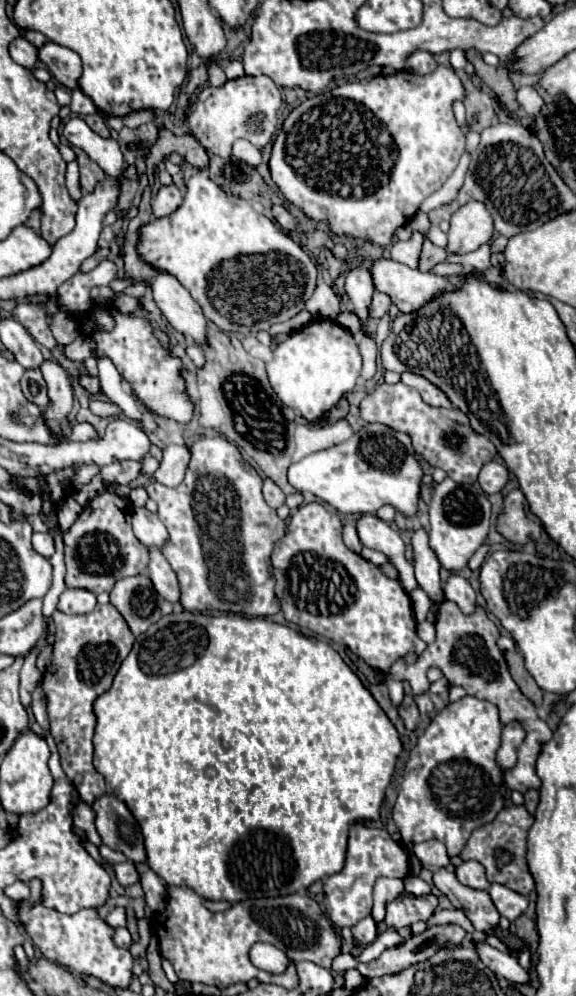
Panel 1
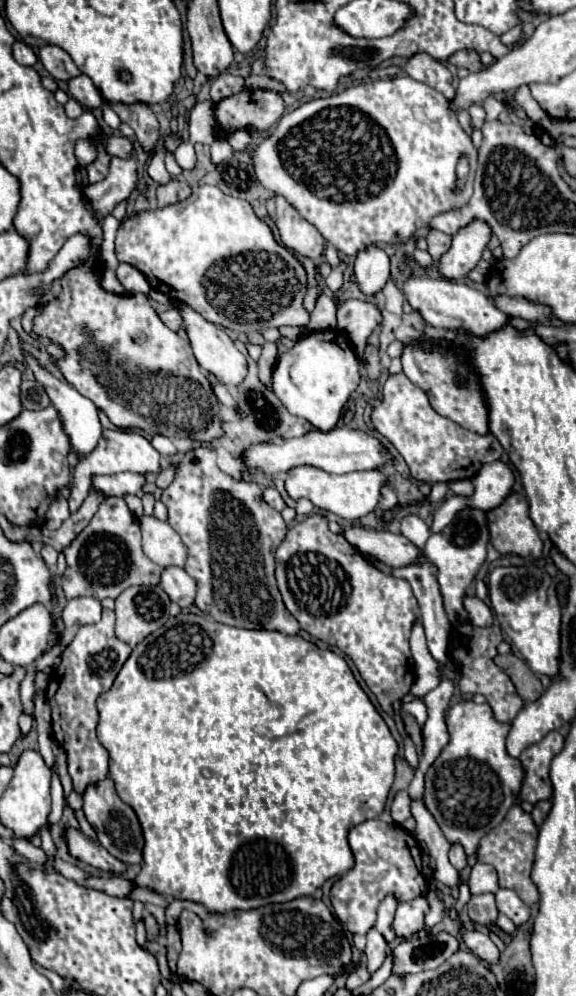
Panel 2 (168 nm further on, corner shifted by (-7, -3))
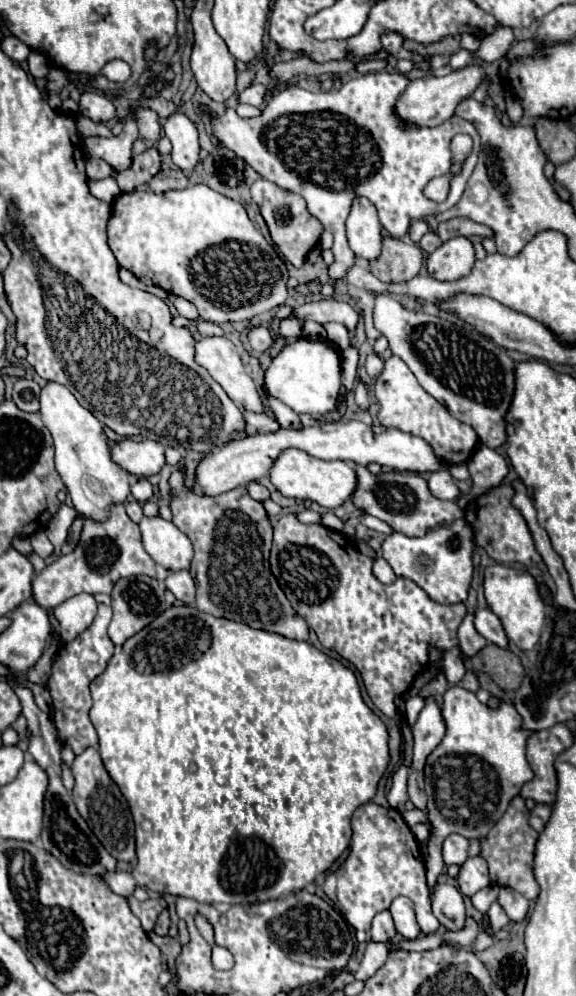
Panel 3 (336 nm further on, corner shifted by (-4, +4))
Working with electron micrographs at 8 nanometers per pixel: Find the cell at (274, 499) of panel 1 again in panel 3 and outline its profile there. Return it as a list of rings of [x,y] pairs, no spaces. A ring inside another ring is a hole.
[[[251,482],[251,484],[247,486],[247,492],[249,492],[249,496],[251,496],[253,500],[259,500],[259,502],[265,502],[265,500],[269,498],[269,490],[267,490],[265,486],[261,486],[259,482]]]

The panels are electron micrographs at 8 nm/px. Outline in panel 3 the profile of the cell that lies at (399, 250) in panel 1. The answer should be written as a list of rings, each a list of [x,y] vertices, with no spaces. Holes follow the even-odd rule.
[[[427,232],[427,234],[421,238],[421,242],[419,242],[419,246],[421,246],[425,252],[433,252],[433,250],[437,250],[441,244],[443,244],[443,240],[441,240],[435,232]]]

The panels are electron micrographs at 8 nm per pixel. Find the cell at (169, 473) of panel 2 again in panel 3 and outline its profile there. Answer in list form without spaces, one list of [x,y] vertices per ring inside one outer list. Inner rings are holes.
[[[139,478],[137,482],[133,482],[131,486],[131,496],[137,500],[137,502],[147,502],[149,498],[153,498],[153,486],[149,484],[147,478]]]

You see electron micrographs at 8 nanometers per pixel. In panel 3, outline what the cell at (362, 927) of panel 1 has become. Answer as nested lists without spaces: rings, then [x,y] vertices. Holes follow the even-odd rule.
[[[369,942],[367,944],[367,950],[365,950],[365,956],[355,972],[355,978],[357,980],[367,980],[371,978],[387,960],[387,954],[389,954],[389,944],[375,944],[375,942]]]

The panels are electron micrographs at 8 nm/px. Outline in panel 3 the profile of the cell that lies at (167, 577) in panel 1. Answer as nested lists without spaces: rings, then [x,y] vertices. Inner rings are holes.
[[[187,570],[171,572],[165,580],[165,586],[175,594],[177,600],[185,602],[187,606],[195,606],[195,582]]]

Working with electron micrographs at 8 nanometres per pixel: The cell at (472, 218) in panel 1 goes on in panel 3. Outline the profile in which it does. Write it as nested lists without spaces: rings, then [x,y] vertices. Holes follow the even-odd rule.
[[[459,236],[459,238],[447,240],[433,254],[429,254],[427,272],[435,280],[453,282],[467,276],[473,268],[473,262],[475,262],[473,244],[467,238]]]

